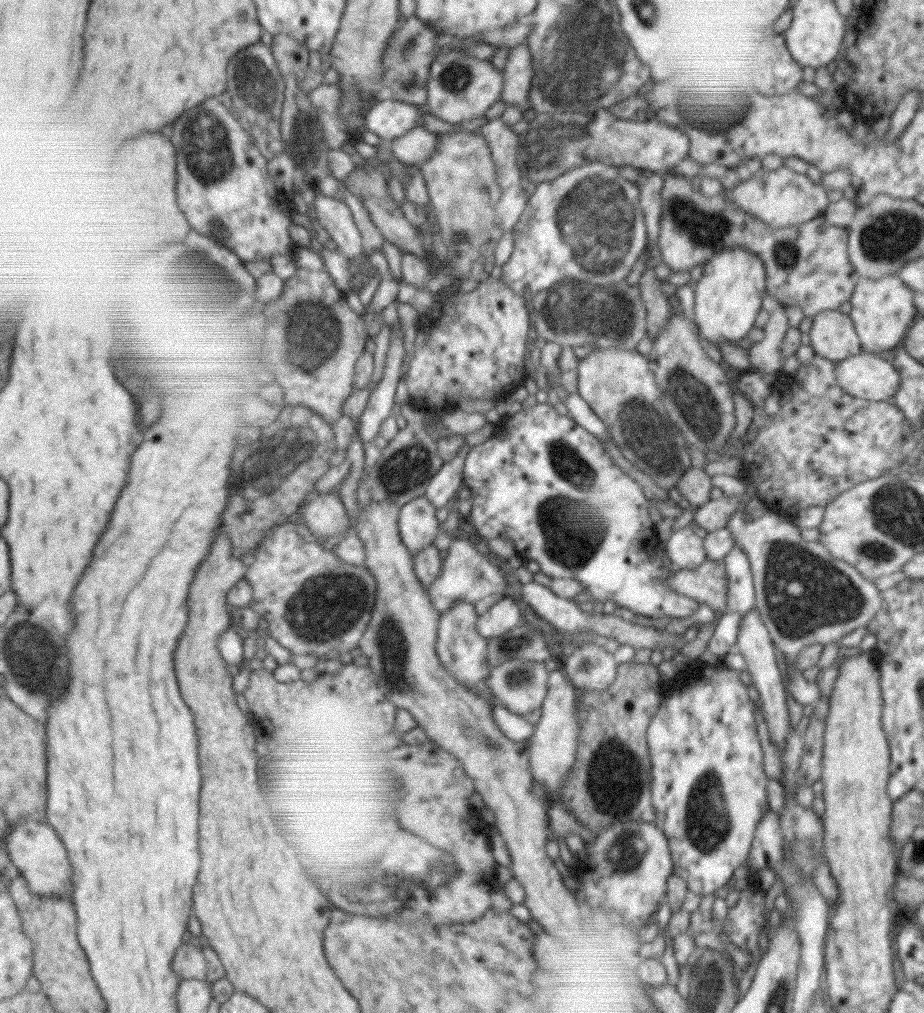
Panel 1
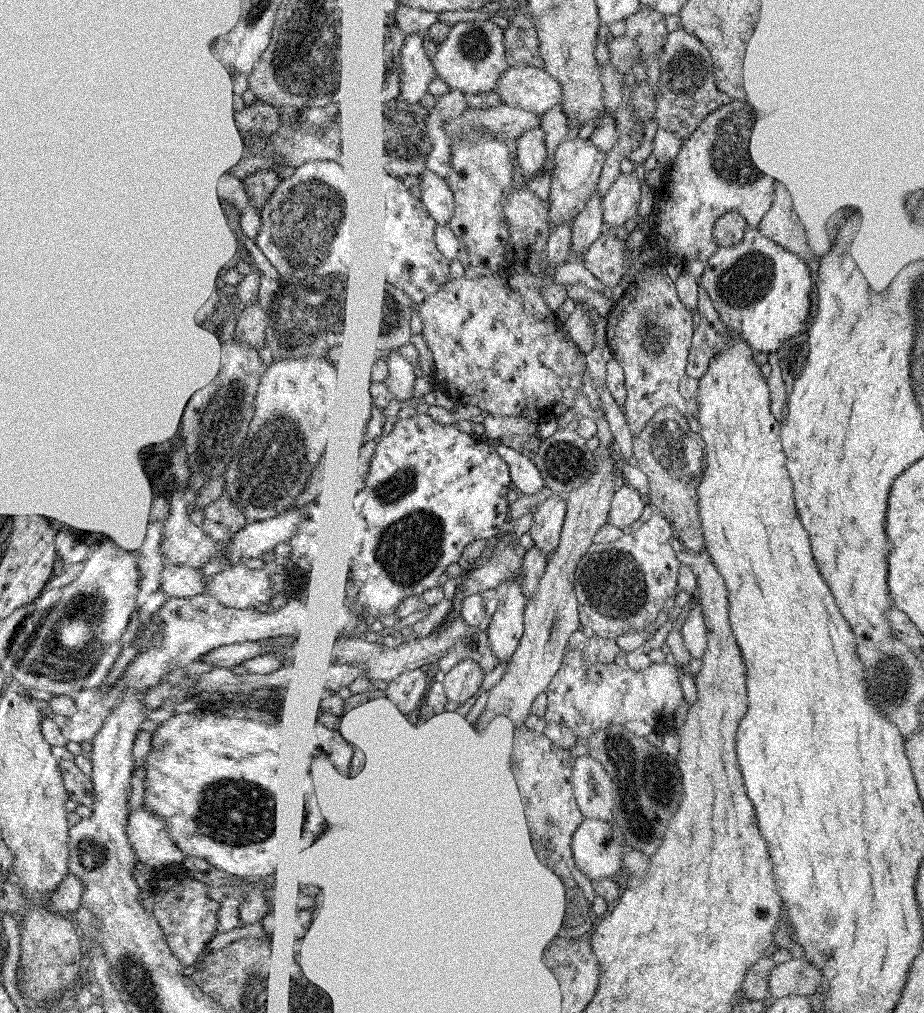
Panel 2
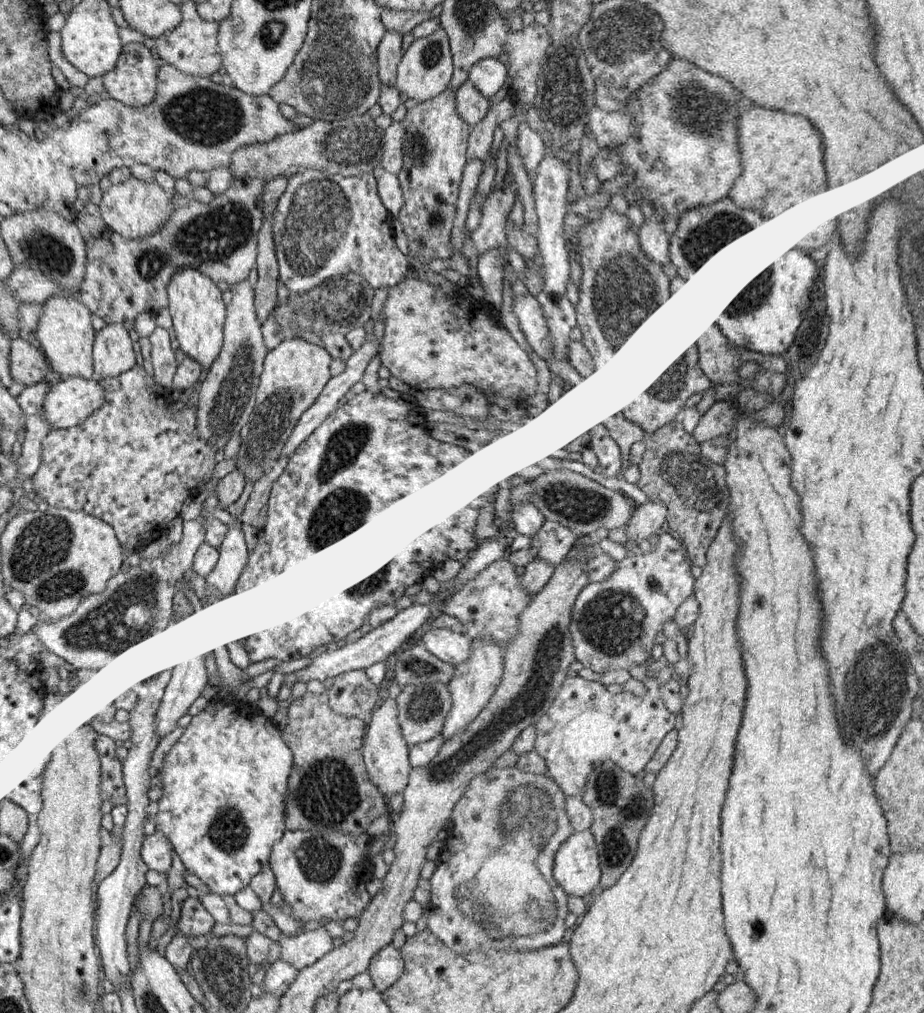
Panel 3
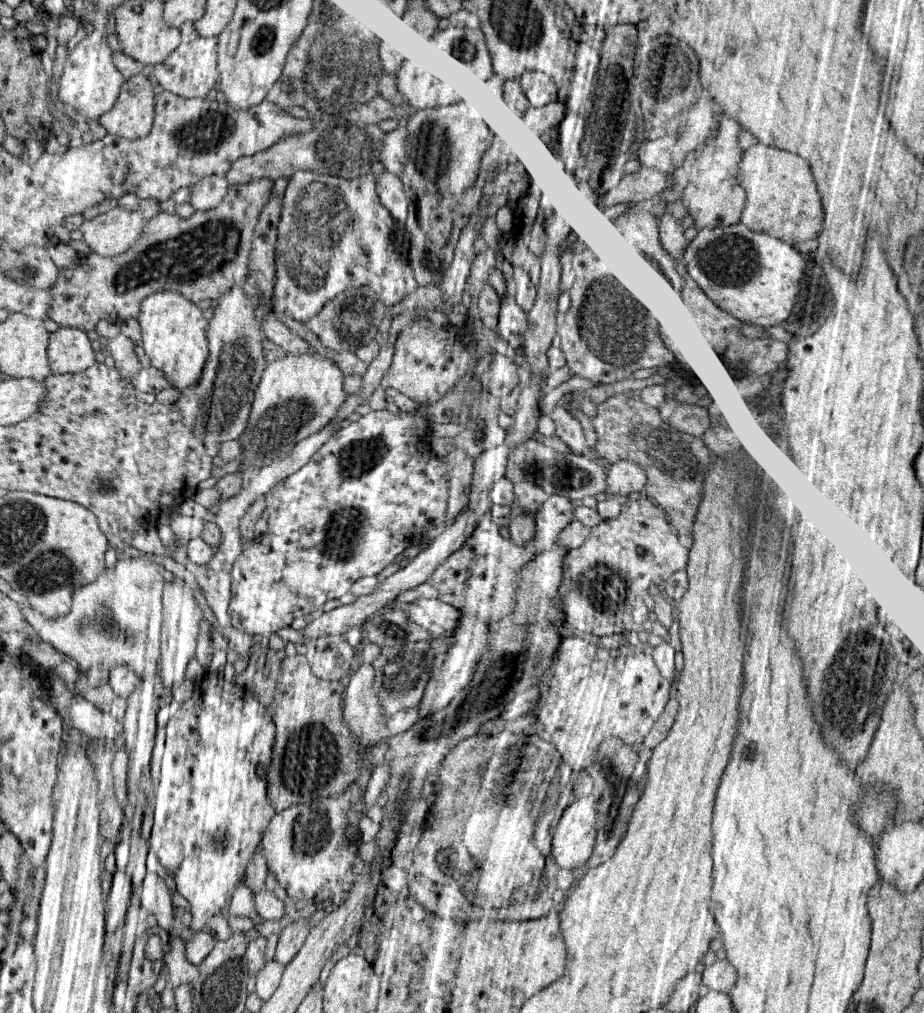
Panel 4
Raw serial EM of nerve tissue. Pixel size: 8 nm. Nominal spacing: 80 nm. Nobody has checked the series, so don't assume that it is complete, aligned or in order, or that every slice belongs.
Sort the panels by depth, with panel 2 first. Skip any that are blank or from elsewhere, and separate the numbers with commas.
2, 1, 3, 4

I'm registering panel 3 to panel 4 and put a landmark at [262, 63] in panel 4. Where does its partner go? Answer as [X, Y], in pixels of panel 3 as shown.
[265, 60]

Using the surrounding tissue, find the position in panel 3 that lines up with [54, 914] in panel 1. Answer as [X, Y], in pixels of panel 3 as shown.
[901, 947]

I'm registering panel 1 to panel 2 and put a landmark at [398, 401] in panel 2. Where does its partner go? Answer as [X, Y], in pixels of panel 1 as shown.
[560, 395]

